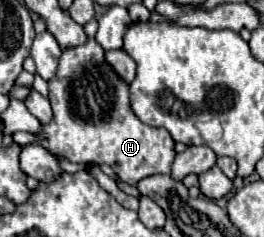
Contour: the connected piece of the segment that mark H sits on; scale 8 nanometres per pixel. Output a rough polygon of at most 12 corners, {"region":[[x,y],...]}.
{"region":[[94,40],[64,50],[52,120],[16,132],[136,186],[170,174],[174,140],[138,120]]}

